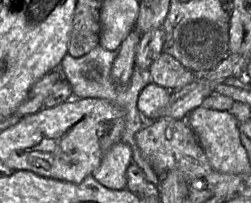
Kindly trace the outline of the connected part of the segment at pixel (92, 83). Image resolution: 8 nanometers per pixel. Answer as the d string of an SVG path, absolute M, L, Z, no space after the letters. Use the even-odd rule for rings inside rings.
M98 44L93 50L79 58L72 57L67 53L60 63L59 70L61 71L63 78L66 79L71 85L73 95L75 97L104 99L114 104L122 111L125 126L122 133L121 142L131 147L133 163L142 169L147 181L157 185L159 183L159 178L150 164L143 158L135 141L136 133L147 126L146 121L149 120L145 119L139 112L137 108L137 100L141 91L147 85L152 83L150 80L150 75L148 74L147 70L142 71L135 66L131 79L127 85L116 84L111 76L111 70L116 60L116 56L117 52L106 50Z

